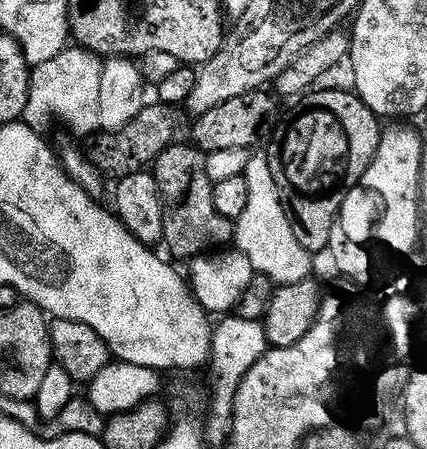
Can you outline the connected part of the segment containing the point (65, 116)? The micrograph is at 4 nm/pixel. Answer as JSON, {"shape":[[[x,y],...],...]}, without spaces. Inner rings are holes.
{"shape":[[[76,46],[64,47],[57,56],[33,66],[28,73],[26,104],[21,120],[31,130],[42,133],[54,116],[77,136],[94,135],[99,127],[97,103],[101,66],[98,55]]]}

